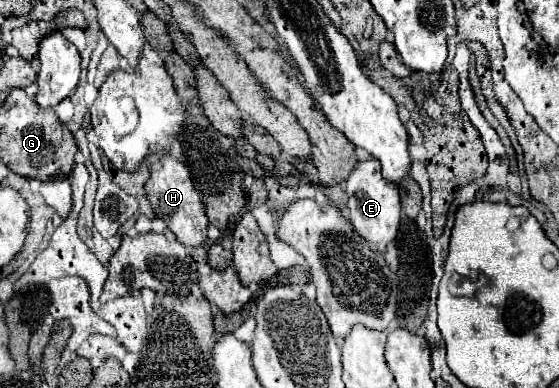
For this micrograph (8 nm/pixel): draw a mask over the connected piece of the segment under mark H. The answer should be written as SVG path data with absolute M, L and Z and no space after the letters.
M164 155L164 159L154 163L150 167L150 179L146 181L144 189L146 189L146 197L148 197L156 217L168 225L168 229L176 235L176 239L182 245L194 247L194 245L204 243L206 225L208 225L208 219L204 215L204 205L202 205L200 195L196 193L192 181L190 181L188 169L178 159Z

